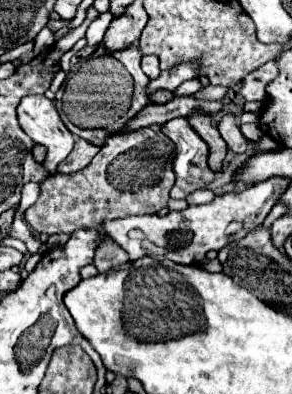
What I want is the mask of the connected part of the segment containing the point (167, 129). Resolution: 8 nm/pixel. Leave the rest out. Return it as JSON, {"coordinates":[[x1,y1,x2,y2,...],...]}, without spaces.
{"coordinates":[[175,117,161,125,161,131,173,139,177,151,173,161,175,185,171,189,173,199,185,199,189,193,207,187,213,183,213,171,207,165,209,147,207,143,191,129,183,117]]}

